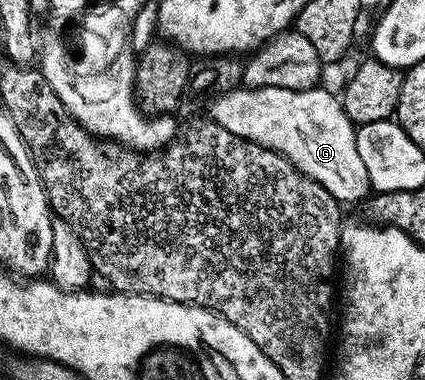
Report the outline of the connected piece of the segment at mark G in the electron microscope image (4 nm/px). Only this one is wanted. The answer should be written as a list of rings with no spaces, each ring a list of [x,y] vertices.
[[[324,88],[232,89],[213,100],[209,116],[231,134],[282,154],[294,168],[326,187],[336,201],[363,202],[372,185],[366,166],[358,155],[355,122],[346,116],[343,102]]]

